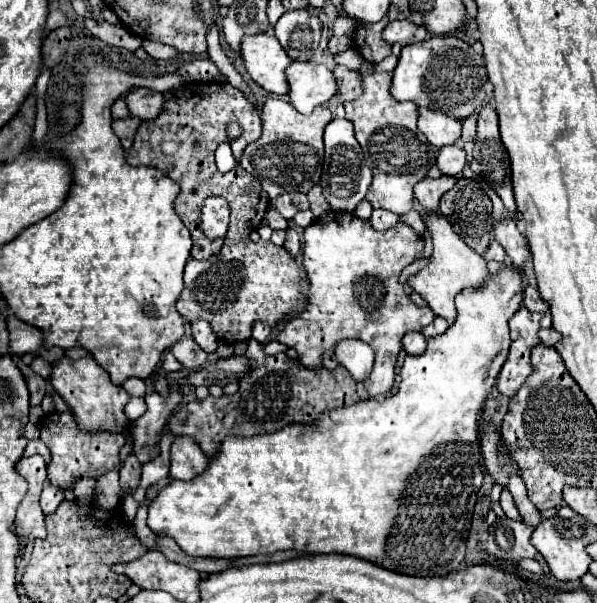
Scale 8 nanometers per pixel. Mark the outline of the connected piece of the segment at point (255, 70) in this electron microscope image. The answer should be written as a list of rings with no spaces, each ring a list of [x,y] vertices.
[[[261,33],[255,37],[243,37],[241,57],[251,79],[259,83],[267,93],[287,93],[285,69],[291,65],[291,59],[273,35]]]

